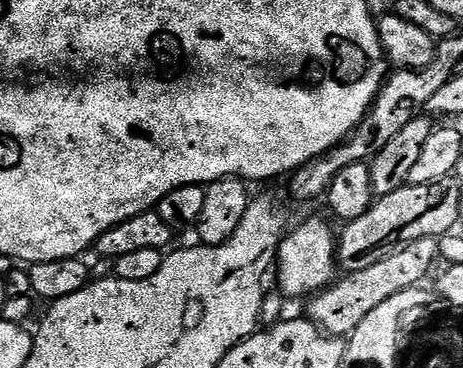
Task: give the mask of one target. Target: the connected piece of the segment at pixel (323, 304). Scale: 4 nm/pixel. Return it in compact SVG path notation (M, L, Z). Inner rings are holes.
M425 237L416 239L408 243L396 255L388 259L380 259L380 263L372 263L372 267L364 267L364 271L345 274L341 279L335 280L326 286L320 293L313 294L309 298L310 313L309 320L313 321L327 334L345 338L353 333L356 327L360 327L360 319L364 315L370 314L384 299L396 295L405 289L412 289L423 284L426 272L430 269L430 264L439 260L438 252L439 238Z

